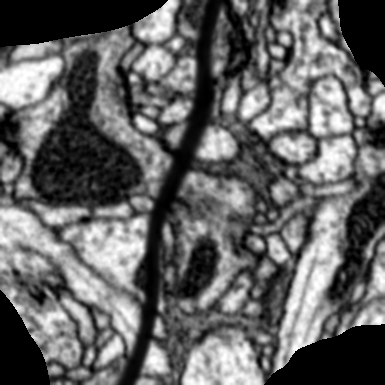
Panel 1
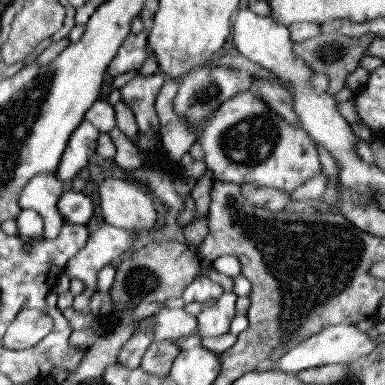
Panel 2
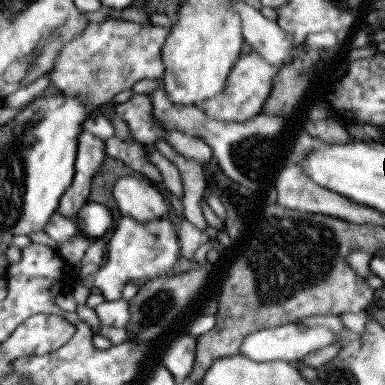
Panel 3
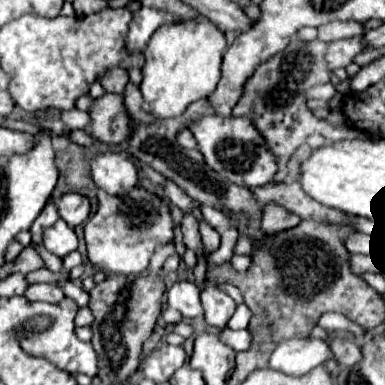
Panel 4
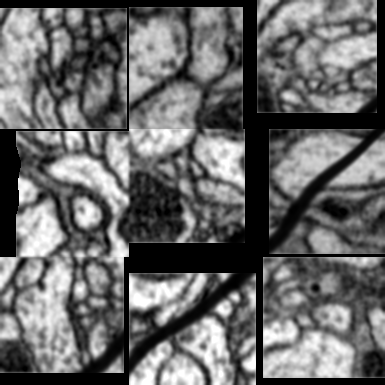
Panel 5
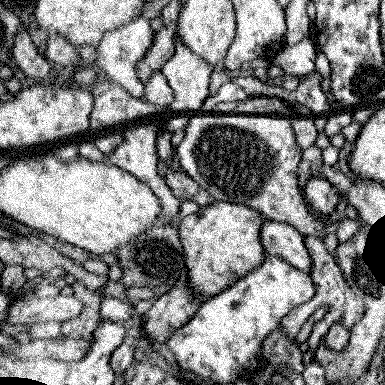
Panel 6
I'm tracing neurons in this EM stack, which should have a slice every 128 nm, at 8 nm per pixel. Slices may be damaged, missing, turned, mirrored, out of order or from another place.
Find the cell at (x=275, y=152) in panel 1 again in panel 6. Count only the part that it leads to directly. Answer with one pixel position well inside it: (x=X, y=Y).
(x=322, y=198)

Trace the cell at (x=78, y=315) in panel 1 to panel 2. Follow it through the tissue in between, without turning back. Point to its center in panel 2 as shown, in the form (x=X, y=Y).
(x=347, y=109)

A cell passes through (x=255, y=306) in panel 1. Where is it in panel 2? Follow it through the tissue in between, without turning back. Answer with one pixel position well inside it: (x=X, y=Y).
(x=133, y=55)

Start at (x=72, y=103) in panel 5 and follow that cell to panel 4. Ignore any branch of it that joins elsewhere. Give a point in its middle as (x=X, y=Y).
(x=110, y=124)

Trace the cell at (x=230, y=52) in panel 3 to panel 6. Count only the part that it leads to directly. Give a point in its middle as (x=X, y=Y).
(x=221, y=240)

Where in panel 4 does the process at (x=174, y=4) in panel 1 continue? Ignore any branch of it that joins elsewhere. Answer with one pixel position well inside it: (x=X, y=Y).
(x=212, y=357)

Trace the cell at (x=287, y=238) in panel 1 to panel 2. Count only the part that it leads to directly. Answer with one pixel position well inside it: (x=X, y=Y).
(x=82, y=145)

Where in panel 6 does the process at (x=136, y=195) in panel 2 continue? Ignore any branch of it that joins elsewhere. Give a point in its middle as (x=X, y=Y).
(x=283, y=239)

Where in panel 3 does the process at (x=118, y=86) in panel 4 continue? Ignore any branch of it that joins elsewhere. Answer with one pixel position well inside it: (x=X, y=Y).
(x=144, y=87)

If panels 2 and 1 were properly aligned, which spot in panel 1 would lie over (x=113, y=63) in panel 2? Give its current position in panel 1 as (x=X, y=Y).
(x=287, y=296)

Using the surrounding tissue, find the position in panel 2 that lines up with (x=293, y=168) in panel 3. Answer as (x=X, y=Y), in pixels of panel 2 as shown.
(x=320, y=181)

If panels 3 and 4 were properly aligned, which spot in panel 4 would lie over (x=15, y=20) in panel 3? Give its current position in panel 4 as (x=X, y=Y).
(x=3, y=14)

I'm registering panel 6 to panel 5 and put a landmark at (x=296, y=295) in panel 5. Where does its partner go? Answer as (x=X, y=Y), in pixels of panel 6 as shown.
(x=98, y=74)

